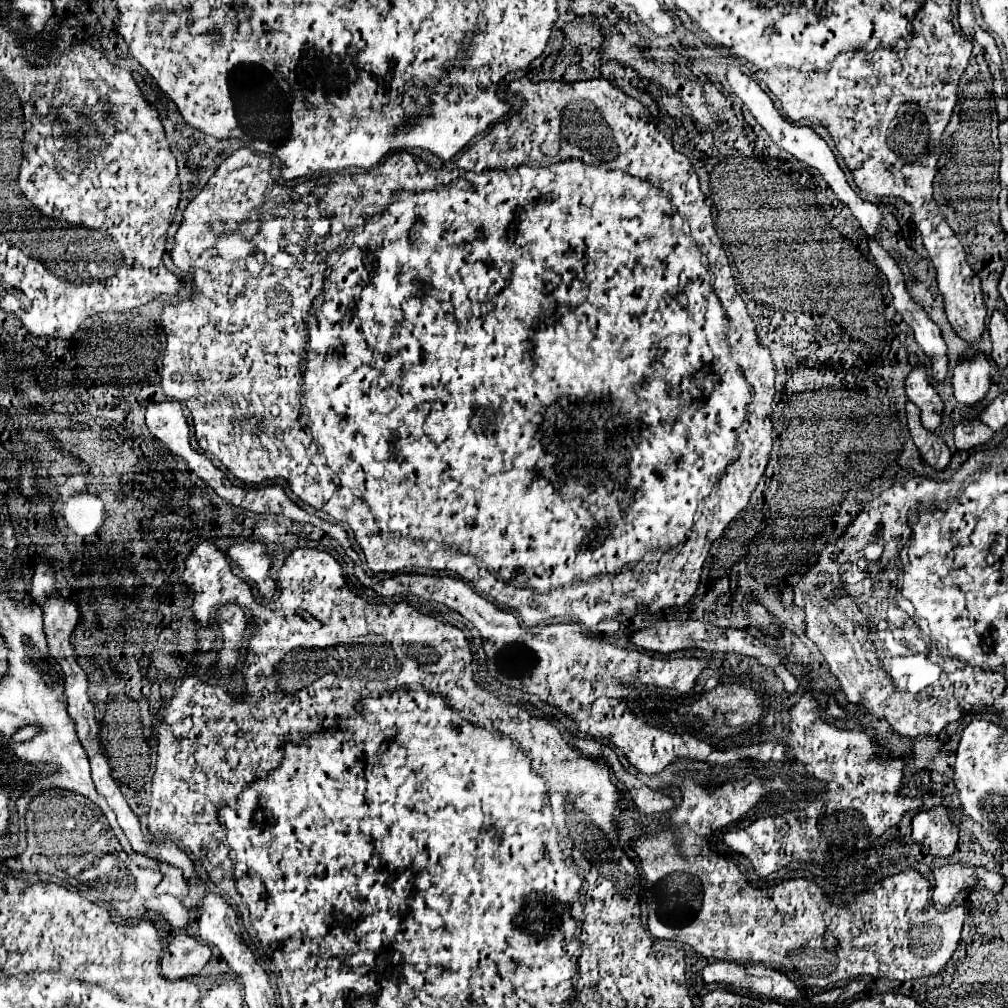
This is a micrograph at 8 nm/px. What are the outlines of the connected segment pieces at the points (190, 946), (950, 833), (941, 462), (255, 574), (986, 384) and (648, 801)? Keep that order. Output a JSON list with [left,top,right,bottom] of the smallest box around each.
[[162,933,210,979],[912,807,958,857],[906,403,950,471],[228,541,274,597],[952,355,990,405],[620,773,674,815]]

